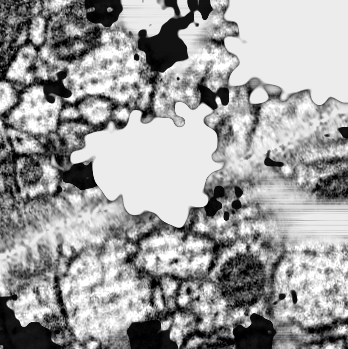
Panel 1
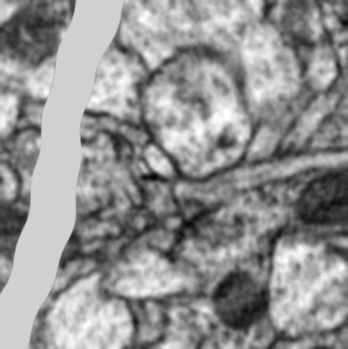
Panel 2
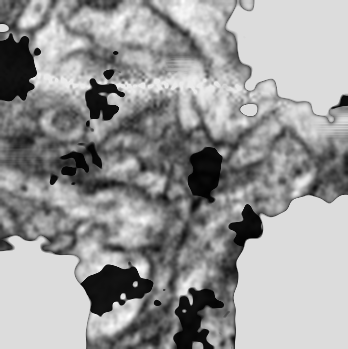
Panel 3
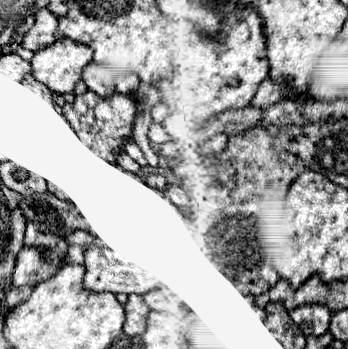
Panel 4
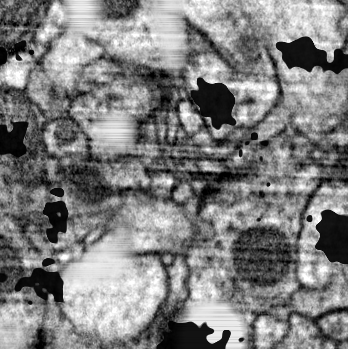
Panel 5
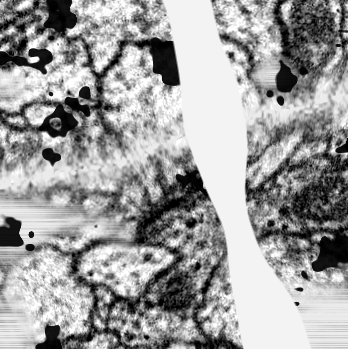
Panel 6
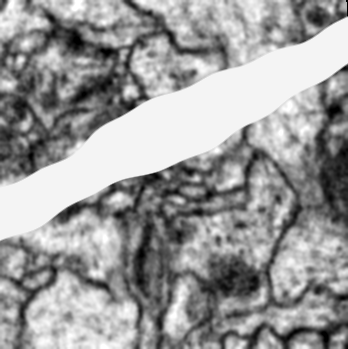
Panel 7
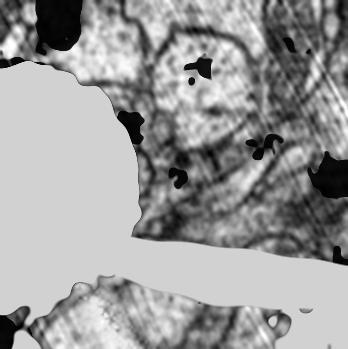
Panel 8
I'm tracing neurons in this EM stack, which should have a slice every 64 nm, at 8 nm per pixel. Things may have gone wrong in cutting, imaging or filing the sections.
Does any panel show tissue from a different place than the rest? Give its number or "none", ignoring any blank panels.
none

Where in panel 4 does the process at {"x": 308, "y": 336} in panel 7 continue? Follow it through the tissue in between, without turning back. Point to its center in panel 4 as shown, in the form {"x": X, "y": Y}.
{"x": 311, "y": 320}

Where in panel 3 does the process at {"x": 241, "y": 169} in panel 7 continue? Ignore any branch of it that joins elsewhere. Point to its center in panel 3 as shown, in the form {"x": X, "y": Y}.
{"x": 250, "y": 149}

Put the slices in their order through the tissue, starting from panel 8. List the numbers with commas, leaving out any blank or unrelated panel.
8, 6, 1, 2, 4, 5, 3, 7

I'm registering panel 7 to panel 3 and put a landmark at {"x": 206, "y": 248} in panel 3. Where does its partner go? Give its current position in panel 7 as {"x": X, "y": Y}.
{"x": 187, "y": 271}

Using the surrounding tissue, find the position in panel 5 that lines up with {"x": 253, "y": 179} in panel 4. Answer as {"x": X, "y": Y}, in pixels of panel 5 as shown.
{"x": 274, "y": 191}

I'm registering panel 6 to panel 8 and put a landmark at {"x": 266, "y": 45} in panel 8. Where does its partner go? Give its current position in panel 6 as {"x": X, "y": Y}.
{"x": 275, "y": 49}

